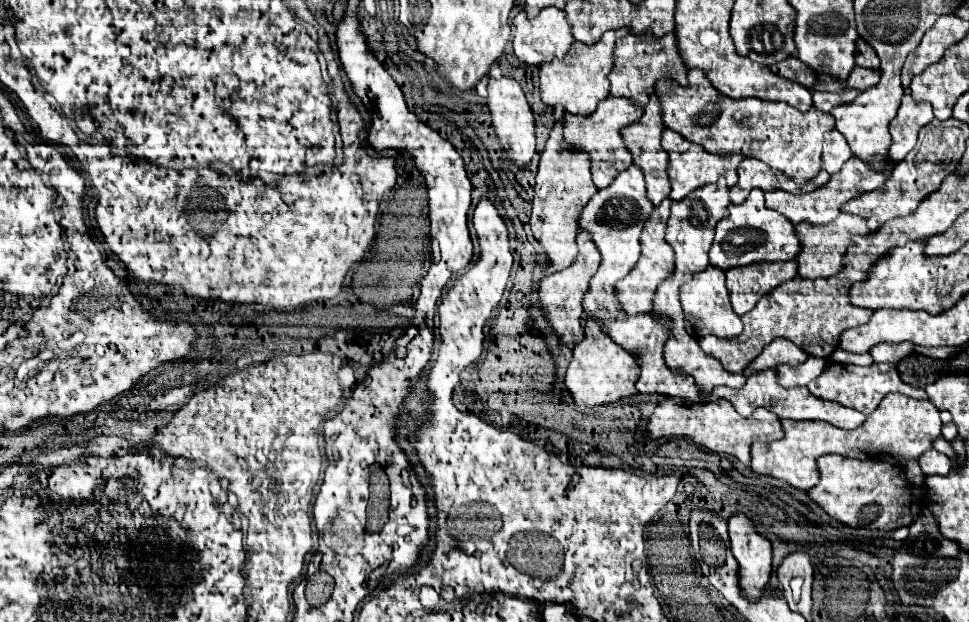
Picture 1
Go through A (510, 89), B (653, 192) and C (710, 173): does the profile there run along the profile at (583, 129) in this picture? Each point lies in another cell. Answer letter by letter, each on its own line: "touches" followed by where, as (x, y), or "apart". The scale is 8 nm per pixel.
A: apart
B: touches (623, 139)
C: apart

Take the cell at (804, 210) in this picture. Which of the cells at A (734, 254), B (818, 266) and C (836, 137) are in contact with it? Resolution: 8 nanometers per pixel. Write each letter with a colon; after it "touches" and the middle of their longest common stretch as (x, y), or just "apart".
A: touches (776, 211)
B: touches (819, 224)
C: touches (842, 166)

